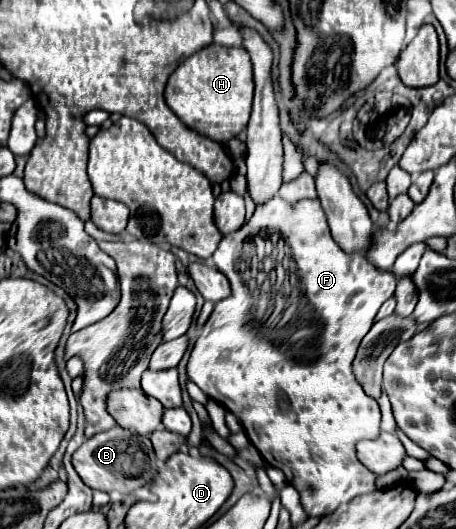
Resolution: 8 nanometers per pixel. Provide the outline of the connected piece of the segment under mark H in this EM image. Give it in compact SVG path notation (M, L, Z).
M217 47L215 59L207 59L207 49L193 53L187 61L181 61L175 73L171 73L165 101L189 129L225 145L247 127L251 115L253 69L249 53L243 47Z

